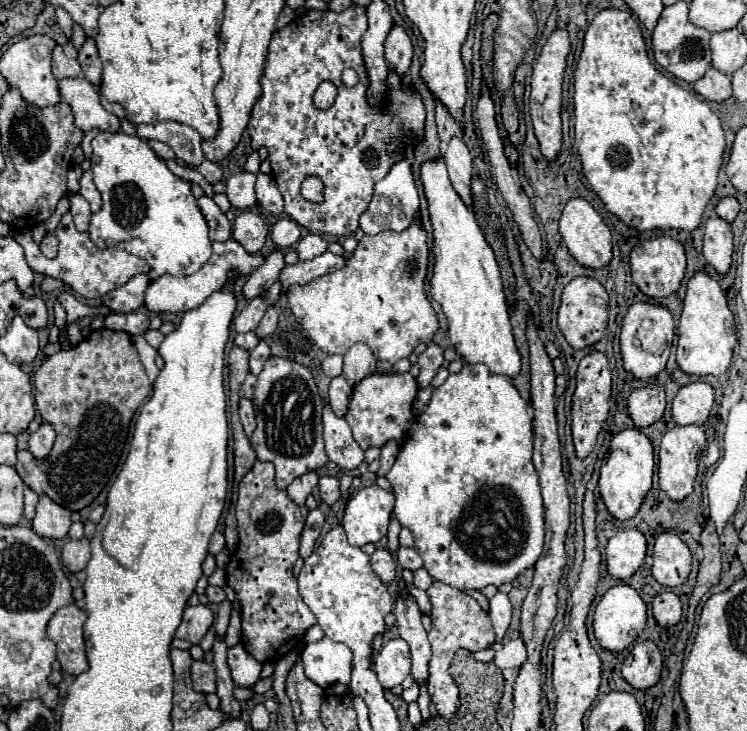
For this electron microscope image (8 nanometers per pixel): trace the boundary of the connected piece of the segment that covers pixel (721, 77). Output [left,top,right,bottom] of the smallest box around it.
[693,68,731,102]

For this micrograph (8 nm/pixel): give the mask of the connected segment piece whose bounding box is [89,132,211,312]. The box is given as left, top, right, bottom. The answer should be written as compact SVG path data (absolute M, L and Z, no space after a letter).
M99 132L97 138L93 140L93 154L91 154L91 170L93 170L93 180L97 190L101 192L103 198L103 208L101 212L91 216L89 224L89 236L99 248L125 248L127 252L145 258L149 264L147 274L137 274L133 276L127 284L121 288L115 288L113 292L103 296L103 304L111 306L115 312L135 312L135 310L145 310L143 306L143 296L147 286L157 280L163 274L171 276L189 276L197 272L209 258L211 258L211 240L209 240L209 228L205 222L203 212L197 206L195 196L191 194L191 184L179 176L175 176L167 164L149 148L147 140L139 136L129 136L123 132Z

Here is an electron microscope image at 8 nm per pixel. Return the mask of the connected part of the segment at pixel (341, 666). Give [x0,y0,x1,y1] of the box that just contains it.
[301,636,353,688]

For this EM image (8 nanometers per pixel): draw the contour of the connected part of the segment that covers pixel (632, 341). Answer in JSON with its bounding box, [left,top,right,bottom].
[619,302,675,380]

